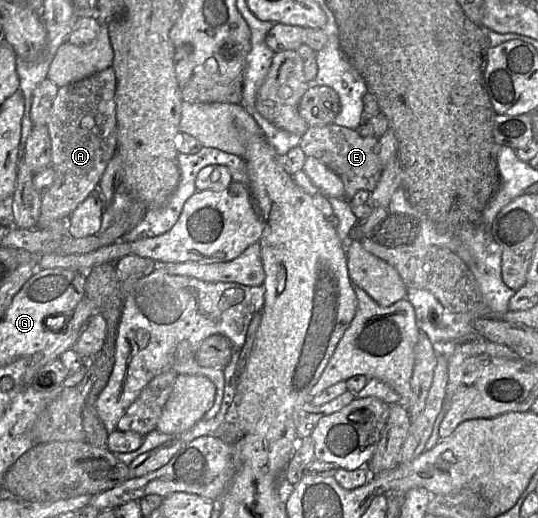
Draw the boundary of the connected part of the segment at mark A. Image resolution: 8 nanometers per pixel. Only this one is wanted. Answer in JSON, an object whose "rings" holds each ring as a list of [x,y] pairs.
{"rings":[[[108,67],[59,88],[46,122],[55,177],[50,189],[41,198],[36,228],[46,229],[56,219],[68,219],[74,209],[98,188],[109,161],[118,150],[116,85],[115,71]]]}

